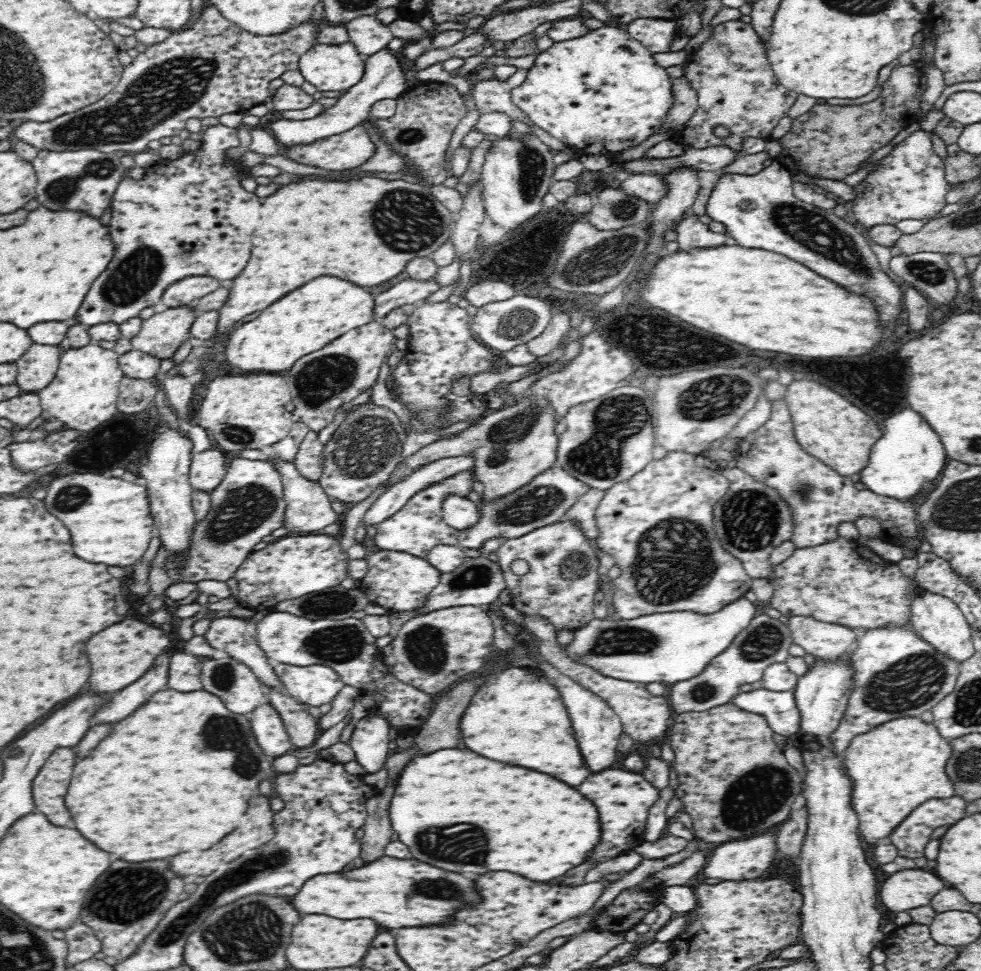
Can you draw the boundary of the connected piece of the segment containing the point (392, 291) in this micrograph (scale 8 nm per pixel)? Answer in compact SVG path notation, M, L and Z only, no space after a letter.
M406 278L391 286L388 290L374 296L376 318L382 319L390 311L405 305L416 305L434 294L442 285L435 278L418 280Z

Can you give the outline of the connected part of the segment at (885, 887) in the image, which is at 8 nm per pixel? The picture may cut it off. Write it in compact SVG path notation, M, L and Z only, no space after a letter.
M900 870L892 873L882 884L880 900L891 912L909 911L926 906L944 890L946 884L926 870Z

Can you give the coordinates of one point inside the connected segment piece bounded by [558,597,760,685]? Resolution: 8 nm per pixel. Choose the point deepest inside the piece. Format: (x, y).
(660, 647)

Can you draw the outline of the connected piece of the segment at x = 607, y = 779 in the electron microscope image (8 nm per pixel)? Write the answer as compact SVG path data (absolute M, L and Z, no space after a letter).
M615 765L600 774L592 774L586 782L582 782L578 786L578 790L582 794L586 794L588 800L592 800L598 806L600 822L602 822L602 840L604 842L592 850L588 860L598 860L598 862L610 860L619 854L632 851L639 846L640 842L645 841L644 828L648 812L659 798L659 791L648 783L641 773L625 771Z

